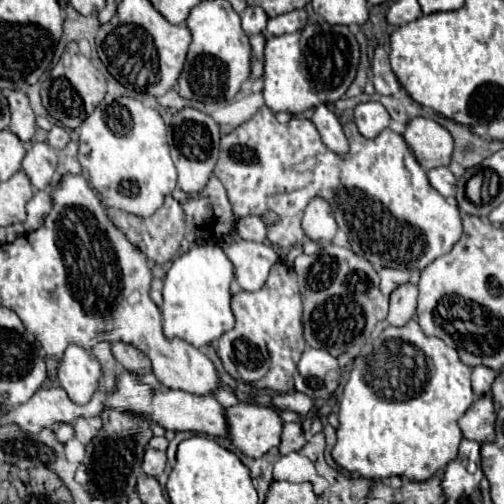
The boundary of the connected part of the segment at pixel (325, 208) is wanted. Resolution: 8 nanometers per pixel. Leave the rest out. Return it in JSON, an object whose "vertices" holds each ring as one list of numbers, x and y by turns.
{"vertices":[[315,197,309,201,305,215,303,215,303,231,311,241,315,241,319,245,333,241,333,237,337,233,337,223,335,223,333,211,325,199]]}

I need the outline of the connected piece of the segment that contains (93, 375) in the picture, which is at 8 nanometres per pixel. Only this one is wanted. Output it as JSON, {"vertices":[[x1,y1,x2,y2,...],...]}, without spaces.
{"vertices":[[69,345,59,363,59,383,75,403,87,403,99,387,101,365,91,351]]}

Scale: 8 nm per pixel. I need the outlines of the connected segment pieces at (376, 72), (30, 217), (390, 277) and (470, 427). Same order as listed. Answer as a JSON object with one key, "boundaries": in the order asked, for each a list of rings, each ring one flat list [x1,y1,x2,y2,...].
{"boundaries":[[[383,45,375,47,373,61,371,61,371,71,373,71,373,85,375,85,377,93,393,95,401,87,395,73,389,67,389,53,383,49]],[[37,191,31,201,27,203,27,219,25,219,25,231,35,231,37,227,41,227,41,223,45,221,45,215,51,211,53,201,49,197,47,191]],[[381,269,379,271,381,277,381,291,385,295,391,295,393,289,397,289,399,285,409,281,409,271,399,271,399,269]],[[489,395,479,397,467,413,459,419,459,427,465,439,477,443,491,443,495,439,495,407]]]}

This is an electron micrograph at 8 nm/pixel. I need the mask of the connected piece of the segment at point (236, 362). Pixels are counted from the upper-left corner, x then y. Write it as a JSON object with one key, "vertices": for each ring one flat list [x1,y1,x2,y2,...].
{"vertices":[[275,263,271,267,271,273,265,281,265,287,261,291,237,291,231,297,231,309,235,315,235,327,231,331,225,331,219,337,219,349,217,355,225,367,225,371,233,377,239,377,241,381,249,383,255,389,269,389,273,393,289,393,293,391,293,373,297,369,297,361,303,355,305,339,301,329,301,291,297,285,297,275,291,265,287,263]]}

